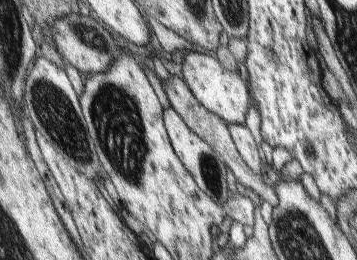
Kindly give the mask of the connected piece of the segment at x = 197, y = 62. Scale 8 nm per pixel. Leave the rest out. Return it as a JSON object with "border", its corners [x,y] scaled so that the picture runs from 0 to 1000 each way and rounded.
{"border":[[[518,196],[504,246],[510,308],[549,388],[594,442],[605,438],[627,473],[683,481],[689,427],[700,408],[697,354],[667,281],[627,265],[608,231],[566,200]]]}

